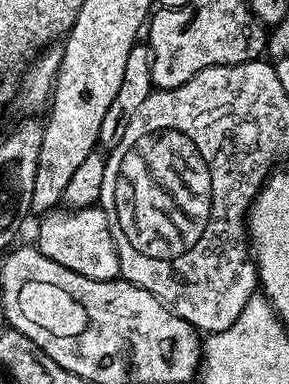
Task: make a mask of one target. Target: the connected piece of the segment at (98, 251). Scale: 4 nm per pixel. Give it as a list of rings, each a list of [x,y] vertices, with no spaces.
[[[102,207],[55,210],[44,215],[39,224],[37,247],[45,258],[61,262],[69,270],[94,280],[113,280],[119,276],[119,259],[113,234],[109,230],[109,218]]]

